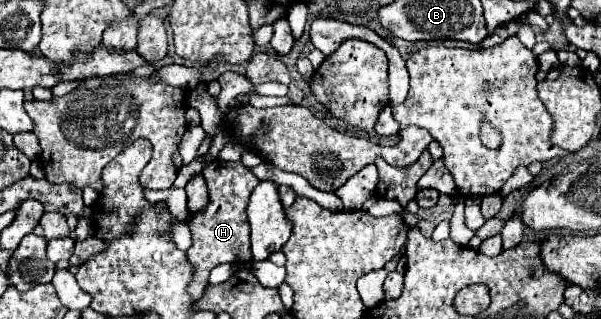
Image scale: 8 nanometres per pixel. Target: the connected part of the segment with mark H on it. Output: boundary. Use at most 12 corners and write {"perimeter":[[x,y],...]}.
{"perimeter":[[215,159],[205,213],[189,219],[197,301],[219,263],[249,259],[249,197],[259,179]]}

